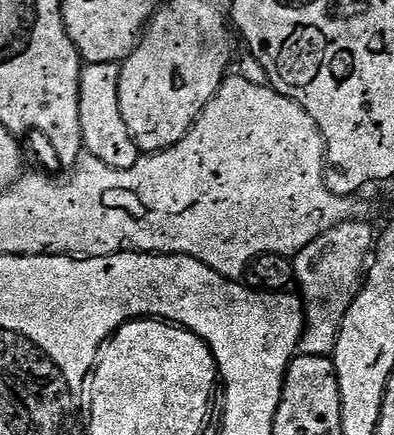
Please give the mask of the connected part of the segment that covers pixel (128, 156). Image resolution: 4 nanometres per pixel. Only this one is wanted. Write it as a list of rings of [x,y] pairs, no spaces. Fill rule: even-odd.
[[[101,62],[87,64],[80,71],[81,138],[86,155],[105,162],[105,166],[113,166],[113,170],[129,170],[139,161],[141,153],[137,142],[133,142],[133,134],[129,134],[129,126],[125,126],[125,118],[121,118],[119,70],[118,63]]]

